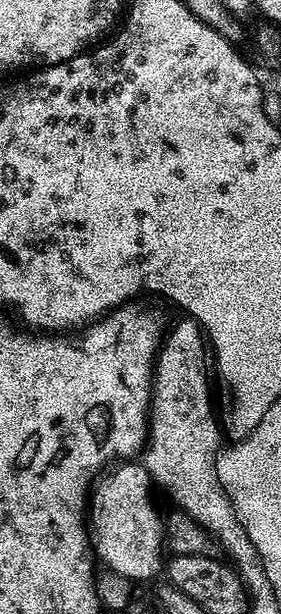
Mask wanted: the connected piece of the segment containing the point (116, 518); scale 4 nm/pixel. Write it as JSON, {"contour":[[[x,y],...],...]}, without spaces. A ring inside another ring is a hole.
{"contour":[[[132,459],[105,472],[90,493],[91,548],[111,572],[133,583],[148,581],[159,573],[161,576],[166,565],[164,517],[156,506],[155,496],[151,475],[143,464]]]}

